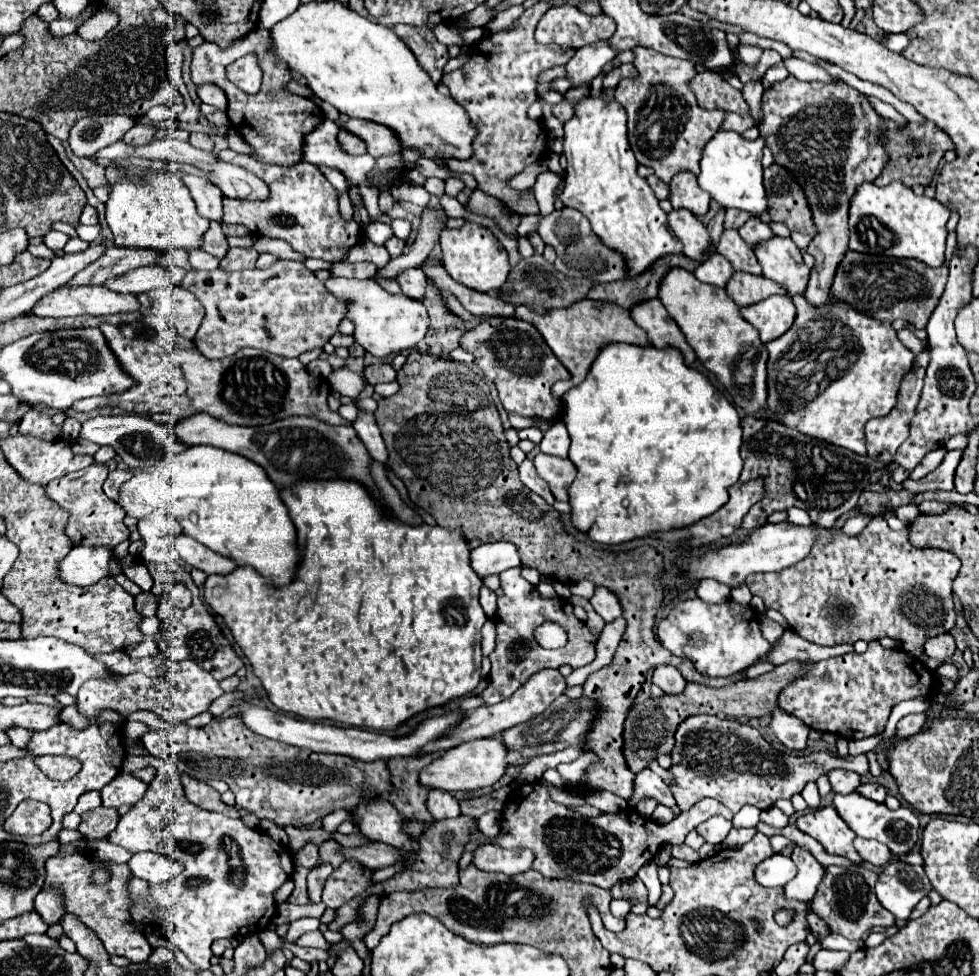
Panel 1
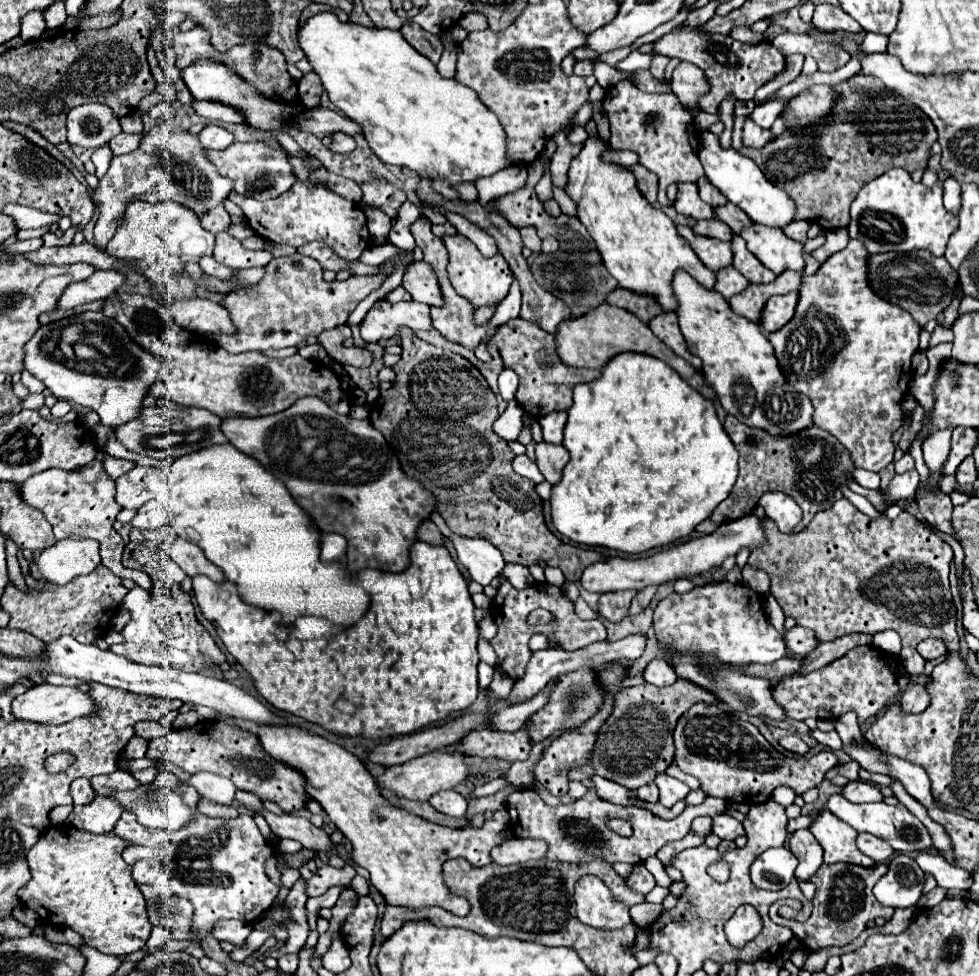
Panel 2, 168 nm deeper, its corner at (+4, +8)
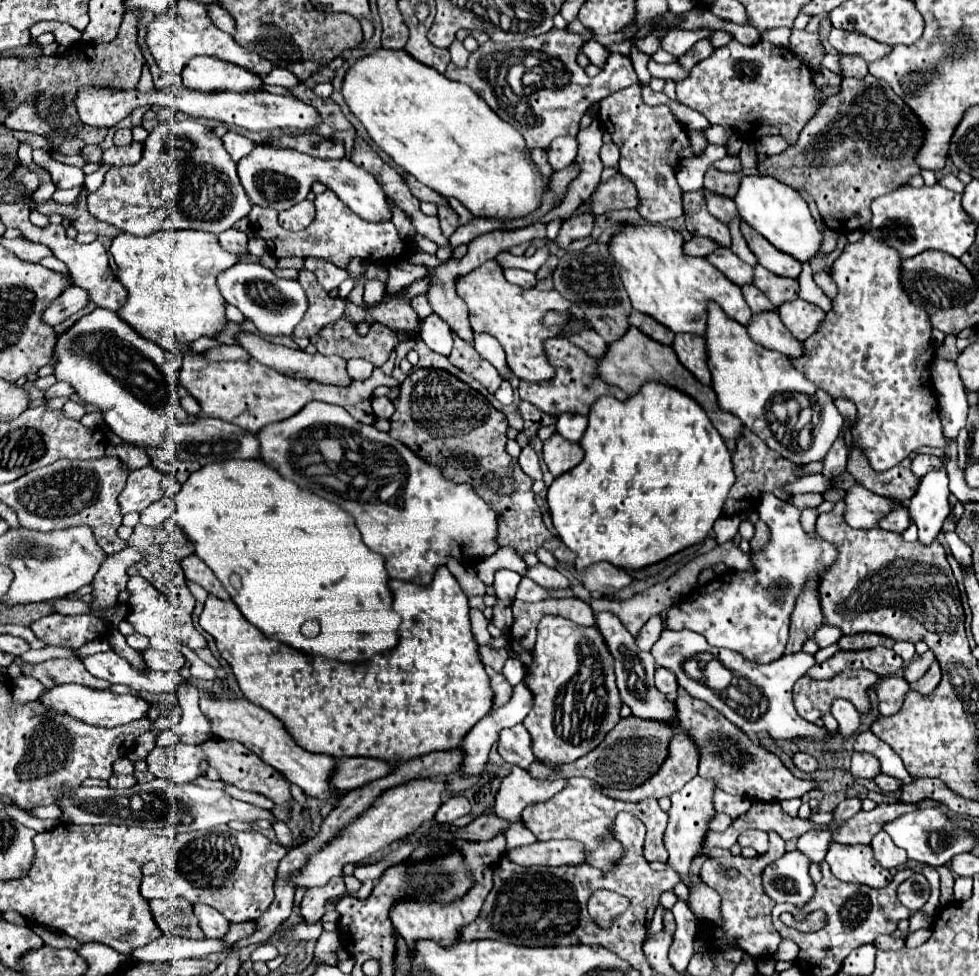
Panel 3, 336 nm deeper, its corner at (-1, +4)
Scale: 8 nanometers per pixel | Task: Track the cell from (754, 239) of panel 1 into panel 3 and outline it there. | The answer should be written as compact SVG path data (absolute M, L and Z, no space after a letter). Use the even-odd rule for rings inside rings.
M705 190L705 200L707 200L709 212L715 218L719 218L721 222L725 222L725 224L729 224L733 218L739 216L737 206L735 206L735 202L731 198L725 198L725 196L719 196L719 194L711 194L711 192Z

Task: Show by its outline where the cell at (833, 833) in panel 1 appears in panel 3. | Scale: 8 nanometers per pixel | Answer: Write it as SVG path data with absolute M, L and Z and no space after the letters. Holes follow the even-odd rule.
M831 842L825 860L839 880L861 882L873 888L887 886L891 882L891 872L881 868L879 862L871 856L871 846L867 844Z

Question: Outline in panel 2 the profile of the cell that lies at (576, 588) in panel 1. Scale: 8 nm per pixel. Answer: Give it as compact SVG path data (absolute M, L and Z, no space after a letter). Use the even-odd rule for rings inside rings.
M750 514L750 516L738 518L738 520L724 522L724 526L720 526L714 534L694 538L686 544L672 546L672 548L662 550L662 552L658 552L654 556L648 556L648 558L636 558L636 560L608 558L604 562L596 562L596 564L592 564L584 570L580 582L588 592L598 592L598 594L614 592L614 590L632 590L632 588L642 590L650 584L660 586L660 584L666 584L670 580L678 580L682 574L700 574L700 572L712 570L712 568L720 566L728 556L738 554L738 550L742 546L752 550L756 546L762 546L764 542L766 542L766 536L764 536L760 518Z

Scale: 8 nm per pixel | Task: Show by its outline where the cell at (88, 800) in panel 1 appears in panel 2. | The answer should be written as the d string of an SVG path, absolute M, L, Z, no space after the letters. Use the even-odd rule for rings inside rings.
M76 778L76 780L72 782L70 792L72 792L74 804L88 804L88 802L96 796L96 792L92 790L88 778Z

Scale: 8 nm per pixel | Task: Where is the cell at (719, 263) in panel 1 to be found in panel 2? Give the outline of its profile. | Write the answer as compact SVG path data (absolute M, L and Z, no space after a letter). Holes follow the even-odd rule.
M734 266L722 268L722 270L718 272L716 292L720 292L726 300L730 300L732 296L744 292L748 286L750 286L750 282L748 282L748 280L734 268Z

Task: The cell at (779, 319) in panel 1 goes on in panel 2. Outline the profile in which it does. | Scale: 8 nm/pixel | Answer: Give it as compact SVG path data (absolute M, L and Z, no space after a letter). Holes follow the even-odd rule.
M790 292L784 296L772 296L762 312L762 330L764 332L776 332L784 324L788 324L794 316L798 304L798 292Z

